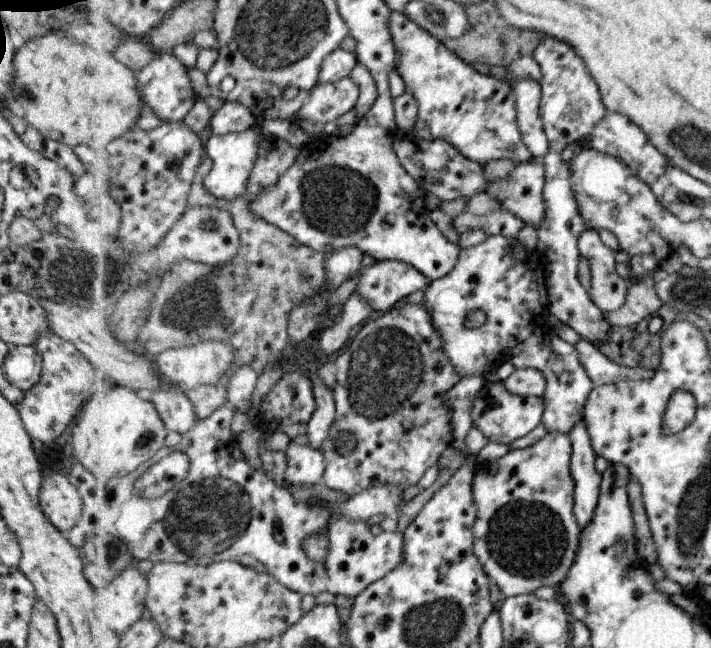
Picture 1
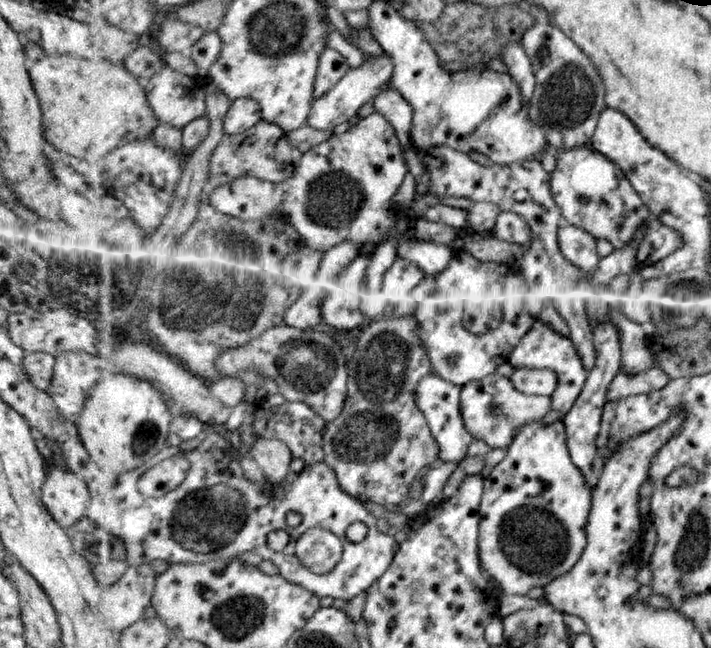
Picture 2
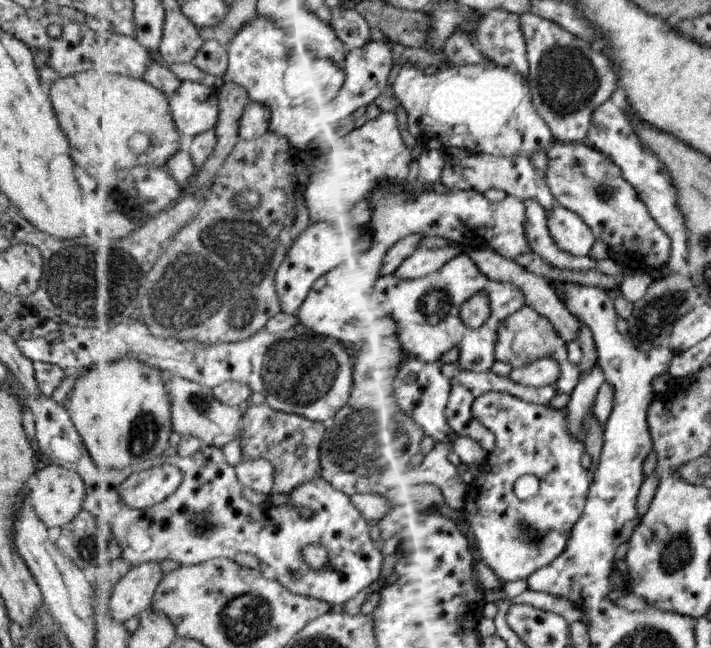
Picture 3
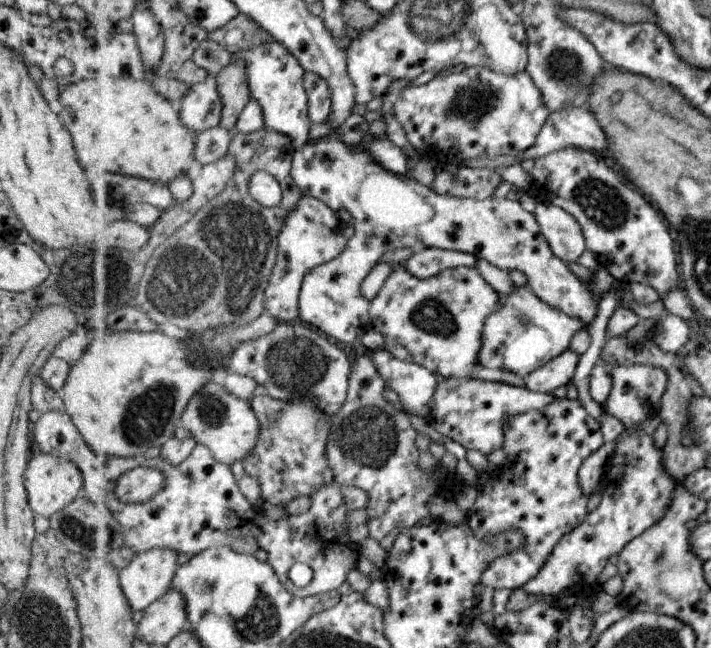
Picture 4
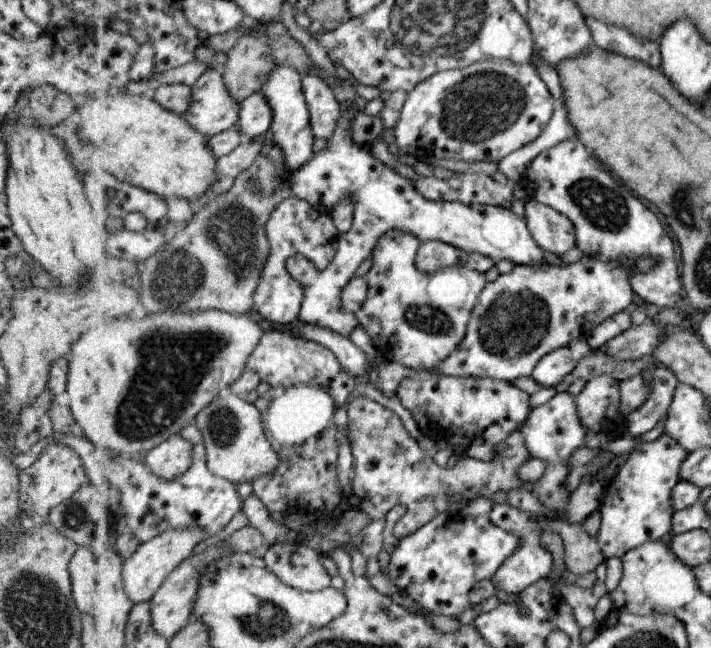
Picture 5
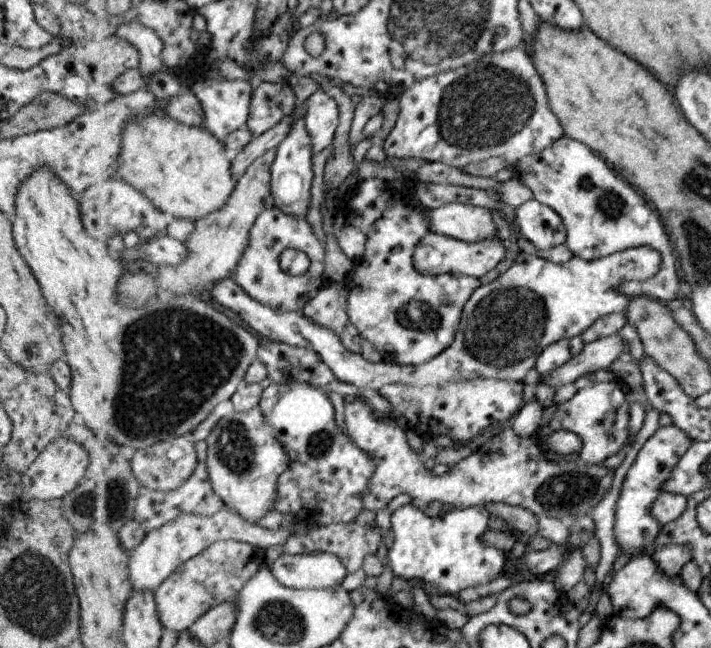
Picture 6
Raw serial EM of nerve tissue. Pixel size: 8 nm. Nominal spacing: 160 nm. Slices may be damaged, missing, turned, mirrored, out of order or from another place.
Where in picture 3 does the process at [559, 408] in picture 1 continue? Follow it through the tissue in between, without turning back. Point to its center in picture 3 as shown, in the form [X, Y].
[528, 337]

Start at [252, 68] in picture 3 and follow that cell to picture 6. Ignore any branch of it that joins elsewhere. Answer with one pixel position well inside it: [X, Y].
[292, 175]

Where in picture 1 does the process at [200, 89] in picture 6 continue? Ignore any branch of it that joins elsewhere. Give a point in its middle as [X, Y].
[165, 86]

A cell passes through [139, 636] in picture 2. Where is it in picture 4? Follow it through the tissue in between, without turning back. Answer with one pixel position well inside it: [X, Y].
[162, 622]

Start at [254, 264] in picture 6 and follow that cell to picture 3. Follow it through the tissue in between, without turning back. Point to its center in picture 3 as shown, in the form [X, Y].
[316, 252]

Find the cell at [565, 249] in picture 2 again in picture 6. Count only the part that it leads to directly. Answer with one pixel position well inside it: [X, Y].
[538, 223]

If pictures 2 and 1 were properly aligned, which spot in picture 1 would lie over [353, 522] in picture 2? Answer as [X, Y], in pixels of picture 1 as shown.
[348, 522]

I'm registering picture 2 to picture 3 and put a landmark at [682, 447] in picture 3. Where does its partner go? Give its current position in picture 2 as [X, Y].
[688, 452]

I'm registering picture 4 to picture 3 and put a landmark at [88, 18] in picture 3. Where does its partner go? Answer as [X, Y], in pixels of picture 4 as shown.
[87, 13]

